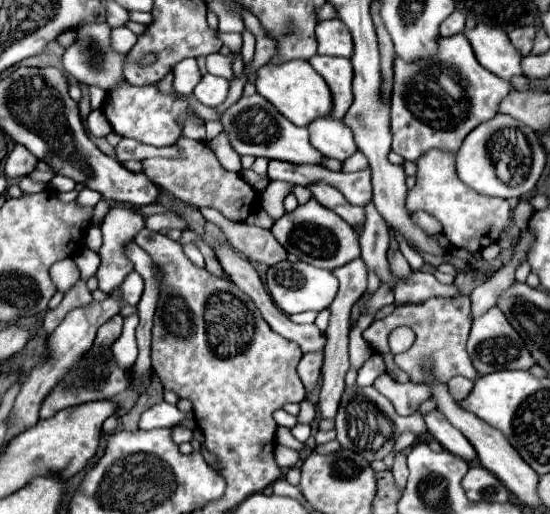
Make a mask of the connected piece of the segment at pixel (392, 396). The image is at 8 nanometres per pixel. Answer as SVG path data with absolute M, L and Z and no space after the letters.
M387 373L379 375L373 383L377 387L377 391L381 391L397 409L399 415L413 415L419 405L429 399L429 387L425 383L399 383L395 379L391 379Z

